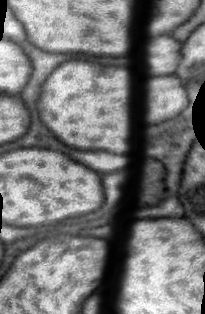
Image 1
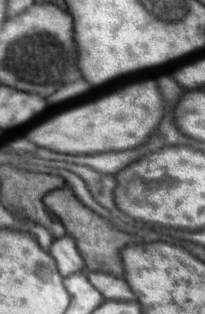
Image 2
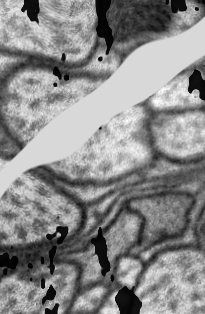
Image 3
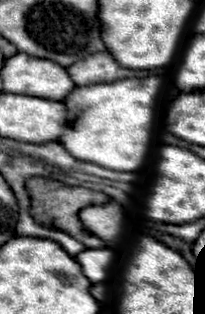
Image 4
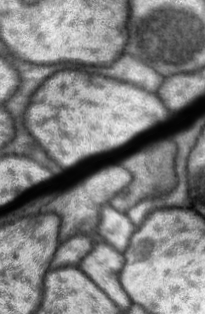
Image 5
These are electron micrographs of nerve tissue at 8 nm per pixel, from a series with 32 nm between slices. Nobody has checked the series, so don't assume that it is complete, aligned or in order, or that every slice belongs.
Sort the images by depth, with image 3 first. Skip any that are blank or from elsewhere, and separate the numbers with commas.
3, 1, 4, 5, 2

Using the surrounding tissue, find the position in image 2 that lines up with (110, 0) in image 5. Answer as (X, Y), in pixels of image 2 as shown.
(94, 27)

